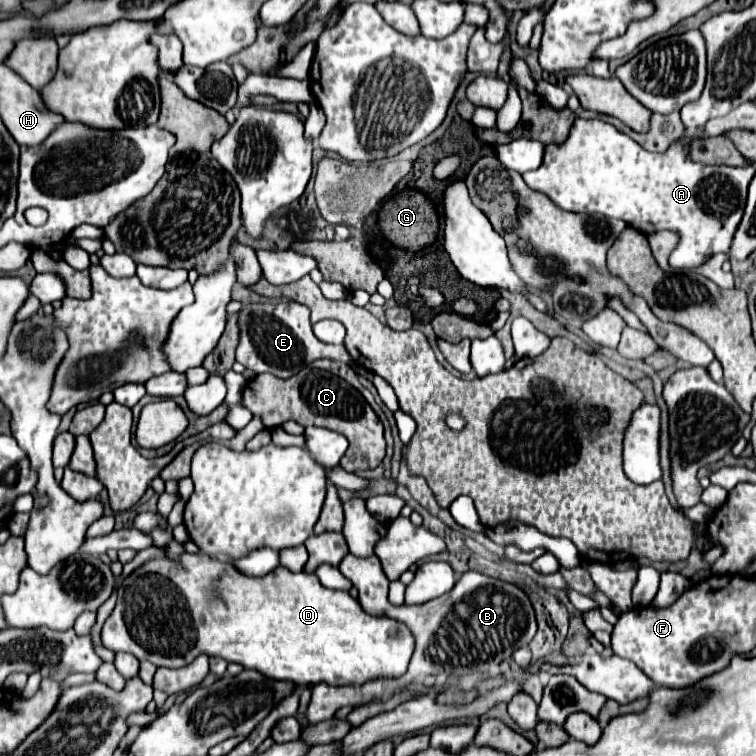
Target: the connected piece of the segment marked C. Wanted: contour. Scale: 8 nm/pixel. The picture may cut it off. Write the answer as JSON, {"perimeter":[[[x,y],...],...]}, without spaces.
{"perimeter":[[[306,366],[288,380],[282,380],[274,374],[258,374],[256,378],[248,380],[244,388],[244,406],[252,412],[252,416],[260,416],[266,428],[276,428],[286,420],[294,420],[302,426],[322,426],[344,434],[350,446],[342,456],[340,466],[346,472],[376,468],[386,454],[384,426],[370,404],[354,386],[326,370]]]}

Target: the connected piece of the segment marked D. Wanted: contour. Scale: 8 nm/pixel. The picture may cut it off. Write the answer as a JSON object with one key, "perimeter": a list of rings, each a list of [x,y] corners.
{"perimeter":[[[184,552],[180,558],[172,560],[172,558],[156,558],[150,560],[146,564],[142,564],[140,568],[136,568],[130,576],[124,576],[120,586],[118,586],[118,600],[116,606],[112,610],[112,614],[106,618],[104,626],[102,626],[102,644],[106,648],[110,648],[112,652],[130,652],[134,654],[138,660],[150,660],[156,666],[166,666],[166,668],[180,668],[190,664],[196,656],[206,654],[206,656],[220,656],[228,662],[236,662],[244,668],[252,668],[258,670],[260,674],[266,674],[268,678],[274,680],[292,680],[298,686],[306,686],[306,684],[318,684],[318,682],[330,682],[332,686],[346,686],[346,684],[362,684],[368,678],[382,678],[382,676],[402,676],[408,668],[412,650],[414,650],[414,636],[410,634],[410,630],[398,622],[398,620],[390,620],[390,618],[378,618],[372,616],[368,612],[362,610],[362,606],[358,604],[358,600],[354,600],[348,592],[342,590],[330,590],[324,588],[318,582],[318,576],[314,574],[306,574],[306,572],[290,572],[284,566],[278,566],[276,570],[268,572],[266,576],[254,578],[254,576],[246,576],[242,572],[238,572],[238,568],[232,562],[220,562],[216,558],[204,556],[204,554],[188,554]]]}

